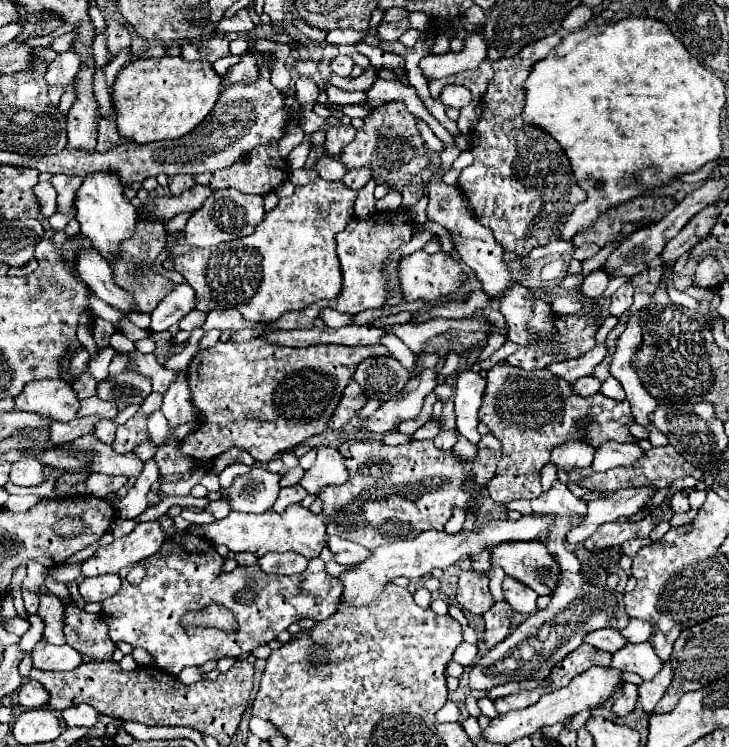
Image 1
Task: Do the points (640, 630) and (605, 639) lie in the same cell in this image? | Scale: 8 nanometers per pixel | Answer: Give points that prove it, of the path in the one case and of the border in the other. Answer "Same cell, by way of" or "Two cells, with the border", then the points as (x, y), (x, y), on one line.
Two cells, with the border (609, 627), (619, 630), (619, 632), (621, 632), (621, 634), (628, 640), (628, 643)

